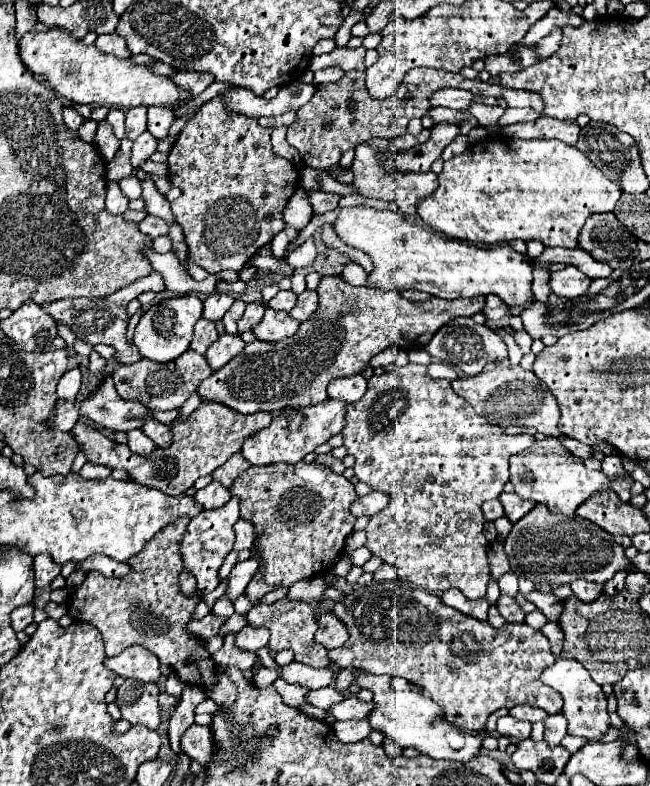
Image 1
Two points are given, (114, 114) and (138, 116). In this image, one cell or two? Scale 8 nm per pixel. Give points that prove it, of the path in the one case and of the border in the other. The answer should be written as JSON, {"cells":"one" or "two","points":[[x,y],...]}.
{"cells":"two","points":[[125,111],[126,137]]}

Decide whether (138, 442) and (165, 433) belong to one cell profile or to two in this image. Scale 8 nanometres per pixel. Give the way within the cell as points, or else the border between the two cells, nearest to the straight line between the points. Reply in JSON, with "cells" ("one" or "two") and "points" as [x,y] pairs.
{"cells":"two","points":[[142,429],[142,431],[149,438],[151,438],[151,440],[153,440],[153,442],[156,444],[156,447]]}

